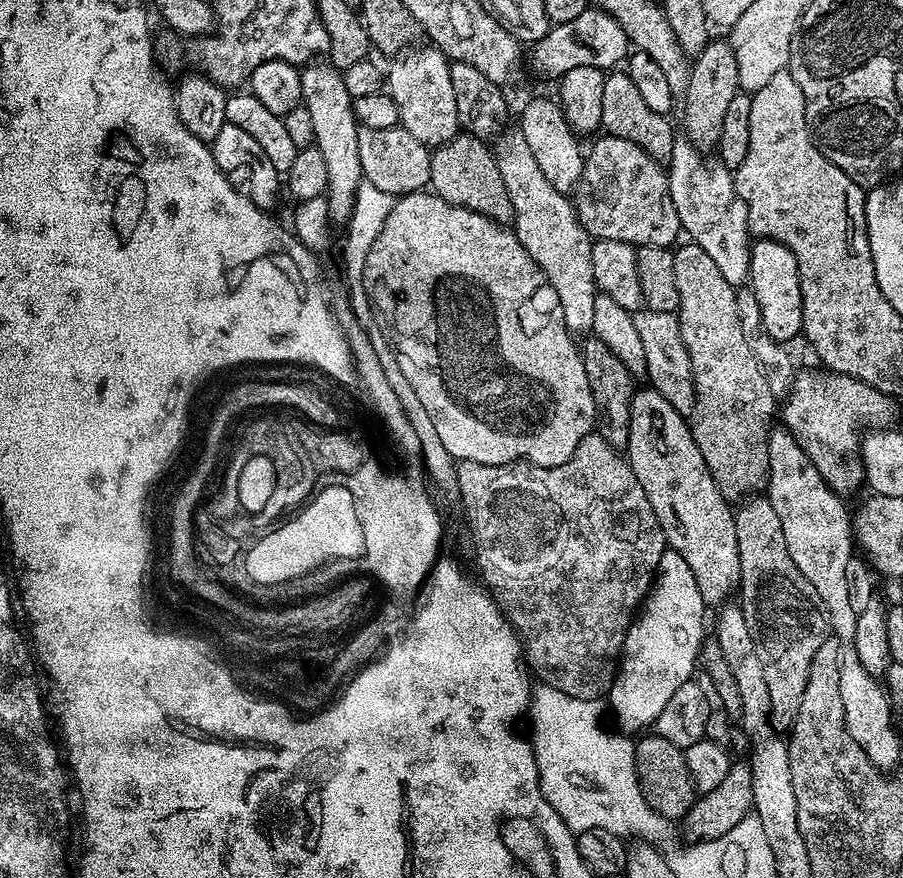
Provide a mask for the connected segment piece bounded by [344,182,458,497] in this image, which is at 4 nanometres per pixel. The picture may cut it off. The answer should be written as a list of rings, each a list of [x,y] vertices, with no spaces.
[[[362,182],[357,187],[356,197],[352,202],[352,212],[346,217],[348,229],[344,232],[344,280],[348,283],[349,294],[352,295],[350,307],[355,323],[367,331],[368,340],[374,346],[374,354],[378,354],[378,362],[382,362],[382,370],[386,374],[394,394],[398,394],[398,402],[402,402],[402,410],[414,430],[417,442],[420,444],[420,452],[422,457],[424,456],[425,465],[423,464],[423,467],[426,472],[426,467],[428,467],[429,473],[427,472],[427,475],[430,480],[430,475],[432,475],[433,482],[440,484],[441,490],[446,495],[455,497],[458,493],[458,482],[456,481],[457,461],[453,460],[450,454],[446,454],[446,446],[442,446],[442,442],[438,439],[438,429],[434,426],[434,421],[431,420],[428,411],[422,407],[422,402],[418,399],[418,394],[414,394],[414,389],[410,386],[410,382],[406,382],[406,374],[402,374],[402,366],[398,366],[398,358],[394,354],[390,342],[377,326],[376,316],[368,302],[368,295],[364,293],[364,262],[366,254],[370,252],[370,246],[374,244],[374,238],[378,238],[393,203],[393,196],[378,190],[378,186]]]

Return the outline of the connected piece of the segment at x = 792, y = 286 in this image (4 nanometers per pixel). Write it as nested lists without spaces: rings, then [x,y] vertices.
[[[757,239],[750,248],[747,283],[754,298],[758,298],[758,310],[762,310],[762,326],[770,338],[787,342],[801,335],[802,286],[798,274],[798,262],[794,254],[782,242]]]

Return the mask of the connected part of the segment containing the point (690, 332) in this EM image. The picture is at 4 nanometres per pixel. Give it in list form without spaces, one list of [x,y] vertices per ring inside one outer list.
[[[691,242],[682,244],[673,251],[672,257],[674,286],[678,286],[682,342],[686,342],[686,350],[690,354],[692,385],[696,391],[696,411],[690,417],[690,427],[720,493],[725,500],[736,502],[759,493],[768,483],[768,434],[774,427],[772,411],[775,408],[777,411],[778,400],[772,396],[766,374],[762,366],[758,366],[758,358],[754,358],[742,334],[742,326],[738,322],[736,288],[726,282],[726,278],[722,278],[722,270],[718,270],[714,258],[710,258],[702,246]]]

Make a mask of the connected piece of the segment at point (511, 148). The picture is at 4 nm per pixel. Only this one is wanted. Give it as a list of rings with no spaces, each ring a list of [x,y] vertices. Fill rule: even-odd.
[[[503,131],[496,142],[494,155],[502,182],[506,182],[510,202],[514,202],[514,231],[518,242],[522,242],[530,258],[534,258],[534,262],[546,274],[550,286],[554,286],[558,302],[562,302],[562,318],[569,332],[591,333],[594,326],[594,298],[598,294],[592,273],[593,237],[580,224],[573,201],[565,193],[554,190],[554,186],[543,176],[520,131]]]

